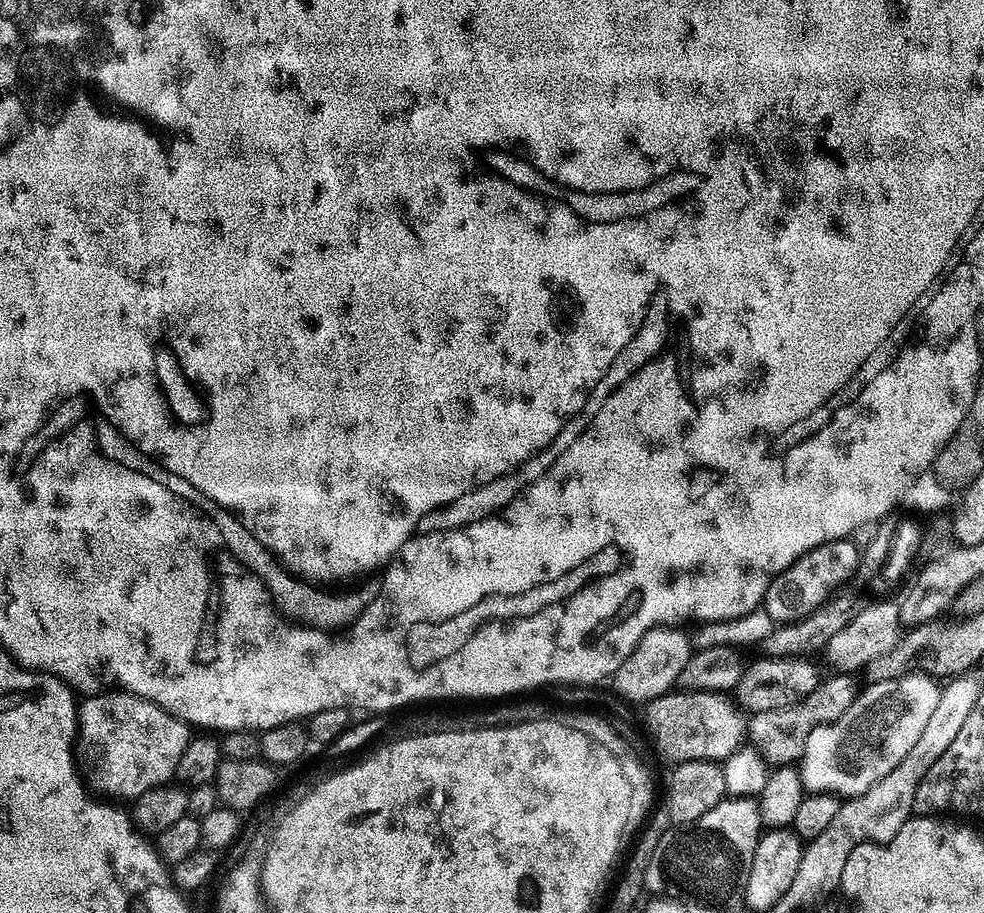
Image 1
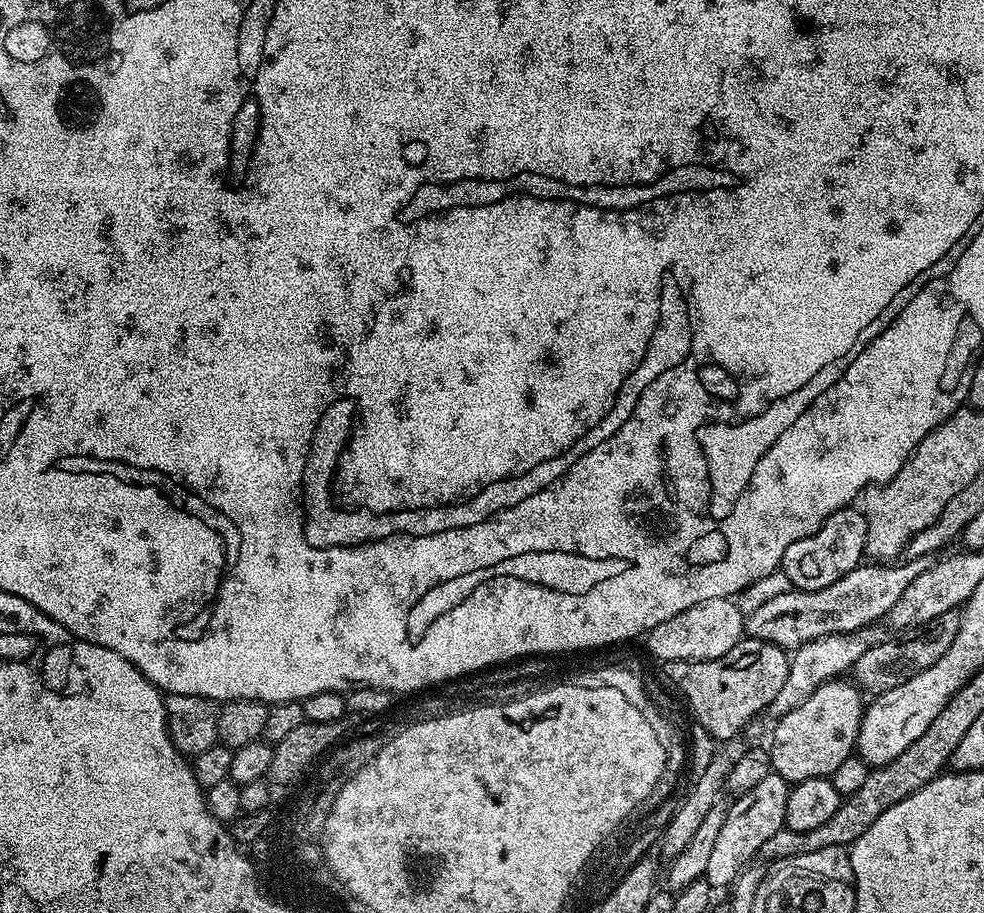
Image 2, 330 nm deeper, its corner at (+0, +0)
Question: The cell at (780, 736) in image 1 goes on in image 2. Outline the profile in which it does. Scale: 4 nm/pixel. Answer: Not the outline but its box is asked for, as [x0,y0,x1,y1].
[850,610,960,696]

